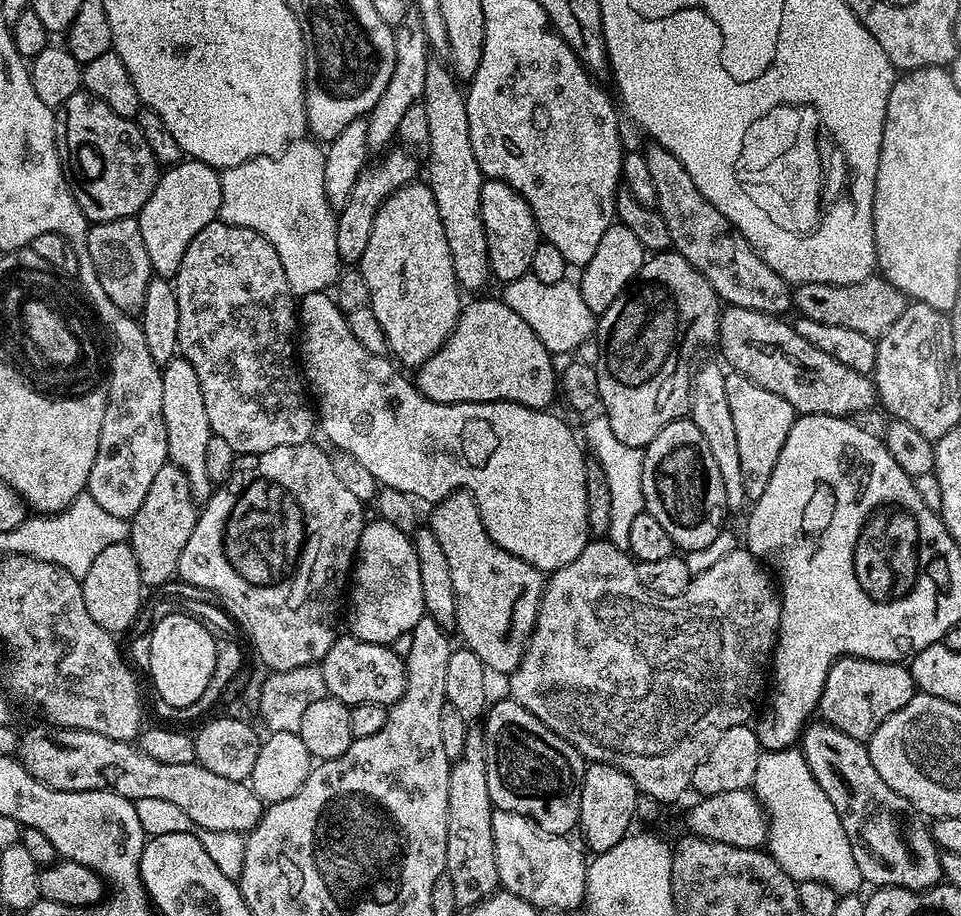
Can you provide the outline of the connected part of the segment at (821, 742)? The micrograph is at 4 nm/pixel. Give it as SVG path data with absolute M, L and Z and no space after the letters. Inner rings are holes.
M812 722L802 733L802 751L818 786L826 790L826 798L830 798L830 802L834 802L834 810L838 810L842 830L846 830L850 846L854 850L854 862L858 862L861 881L868 883L869 880L872 886L882 888L909 888L915 892L935 888L941 883L942 852L932 839L925 817L916 811L910 801L902 798L902 794L890 790L890 786L882 782L882 774L874 770L874 762L870 762L868 749L861 741L850 738L850 734L842 734L842 730L832 728L829 724Z

